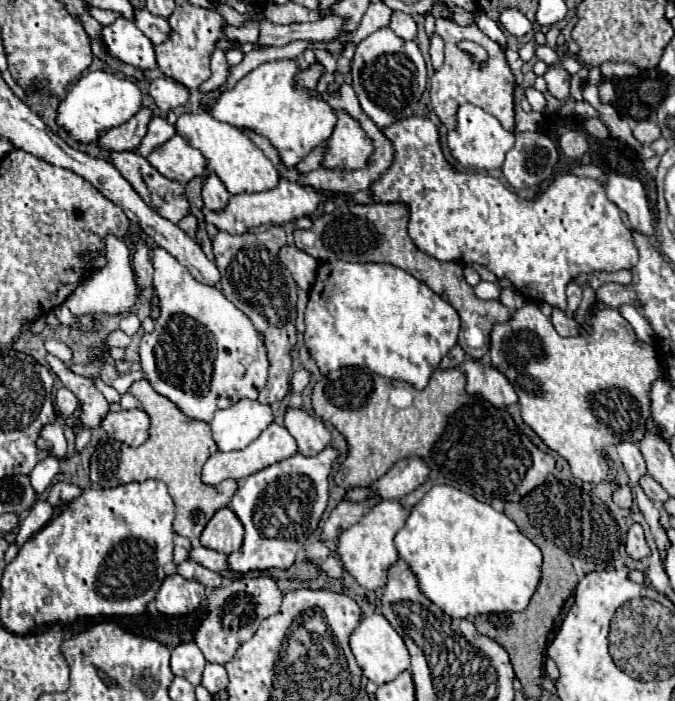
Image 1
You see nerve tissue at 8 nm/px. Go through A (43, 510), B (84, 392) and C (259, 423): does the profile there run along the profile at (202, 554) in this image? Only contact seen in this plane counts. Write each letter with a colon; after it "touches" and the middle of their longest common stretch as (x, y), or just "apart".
A: apart
B: apart
C: apart

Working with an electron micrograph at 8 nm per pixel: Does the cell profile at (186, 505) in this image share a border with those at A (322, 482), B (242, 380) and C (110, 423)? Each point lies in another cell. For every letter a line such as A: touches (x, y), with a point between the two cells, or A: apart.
A: touches (233, 495)
B: touches (172, 402)
C: touches (148, 436)

